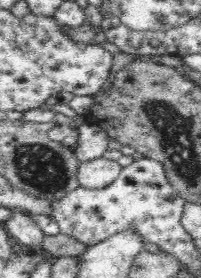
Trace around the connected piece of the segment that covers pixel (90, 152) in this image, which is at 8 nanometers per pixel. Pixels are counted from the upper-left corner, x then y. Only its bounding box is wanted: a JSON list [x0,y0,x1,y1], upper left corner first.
[74,120,109,161]

